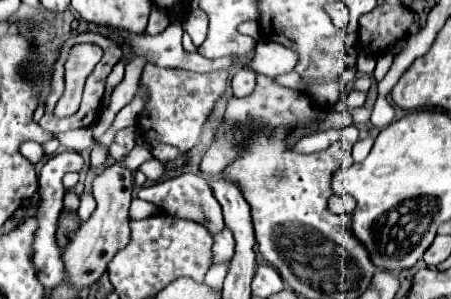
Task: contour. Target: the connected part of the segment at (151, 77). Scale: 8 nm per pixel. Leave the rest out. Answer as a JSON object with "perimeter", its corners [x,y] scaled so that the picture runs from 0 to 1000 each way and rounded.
{"perimeter":[[[326,211],[317,224],[313,278],[330,291],[335,331],[304,411],[313,458],[384,485],[397,505],[428,498],[441,478],[441,458],[446,458],[441,438],[463,371],[472,371],[477,344],[499,311],[503,264],[508,264],[503,237],[428,244],[410,231],[357,231],[357,224],[344,224],[339,211]]]}

